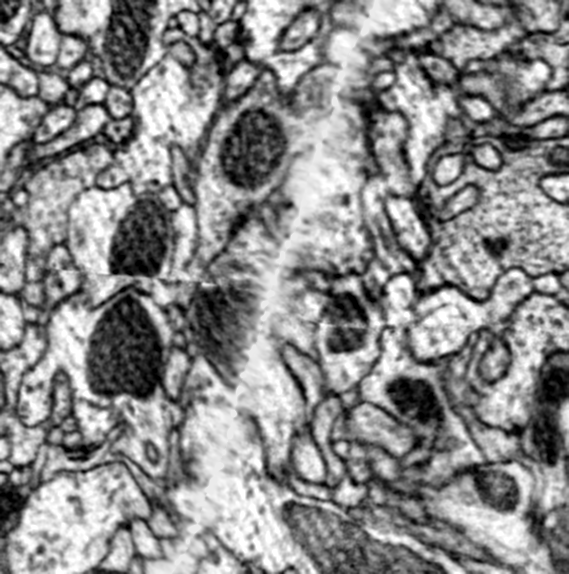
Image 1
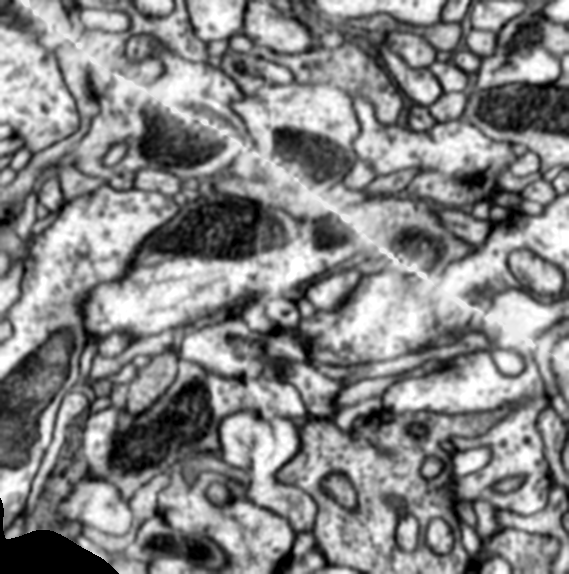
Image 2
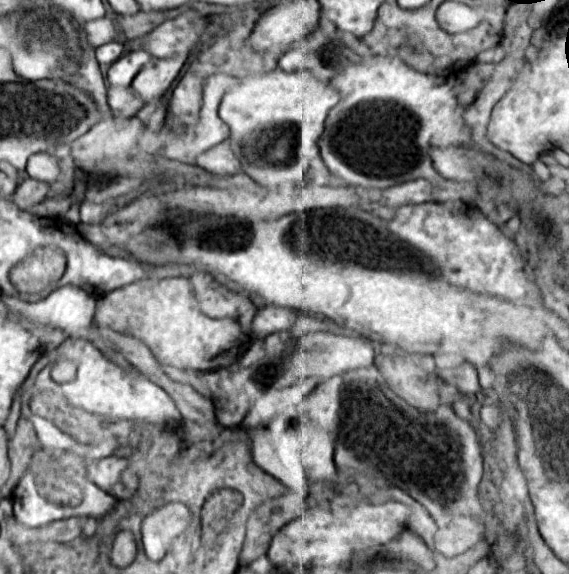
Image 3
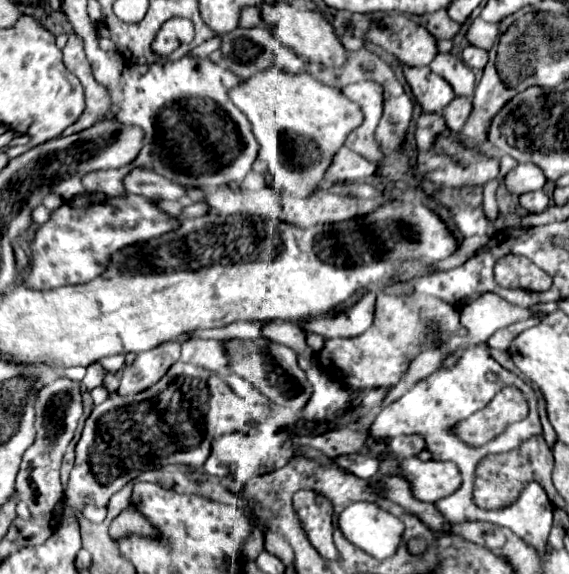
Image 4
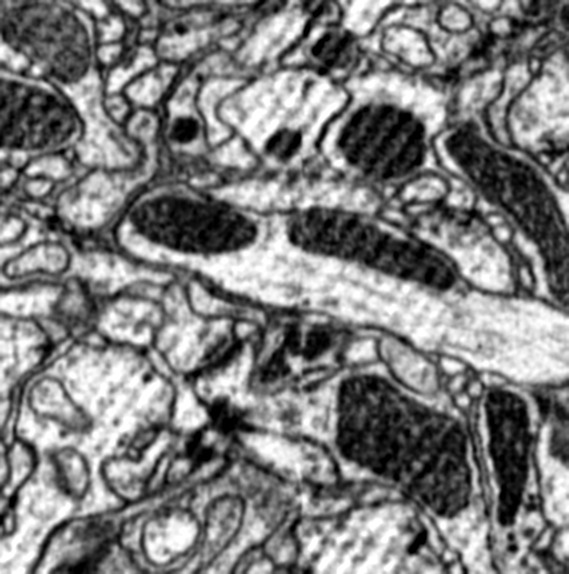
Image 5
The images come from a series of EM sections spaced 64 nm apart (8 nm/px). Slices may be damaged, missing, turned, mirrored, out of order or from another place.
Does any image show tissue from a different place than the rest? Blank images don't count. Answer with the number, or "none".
none

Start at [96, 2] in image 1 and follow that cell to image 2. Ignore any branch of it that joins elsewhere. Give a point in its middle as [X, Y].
[529, 49]

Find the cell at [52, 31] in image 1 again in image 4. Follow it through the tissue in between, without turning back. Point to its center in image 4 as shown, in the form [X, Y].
[496, 9]

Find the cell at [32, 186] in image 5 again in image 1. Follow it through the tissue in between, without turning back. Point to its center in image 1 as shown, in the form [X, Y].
[222, 8]

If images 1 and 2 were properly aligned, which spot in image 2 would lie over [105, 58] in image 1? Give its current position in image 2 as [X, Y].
[487, 83]

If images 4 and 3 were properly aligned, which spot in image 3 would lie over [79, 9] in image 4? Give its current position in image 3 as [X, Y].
[515, 24]

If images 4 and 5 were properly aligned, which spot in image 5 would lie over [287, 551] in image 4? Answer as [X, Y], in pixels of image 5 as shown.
[244, 555]

